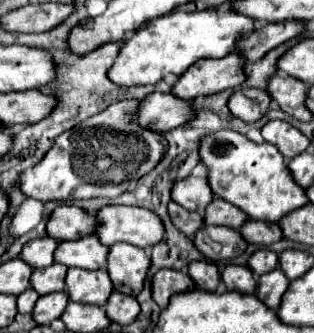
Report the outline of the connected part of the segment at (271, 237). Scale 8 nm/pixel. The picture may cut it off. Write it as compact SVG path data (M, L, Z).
M248 220L242 226L242 236L246 238L246 242L250 244L264 244L270 246L278 240L282 240L282 232L280 226L274 222L260 222L260 220Z

